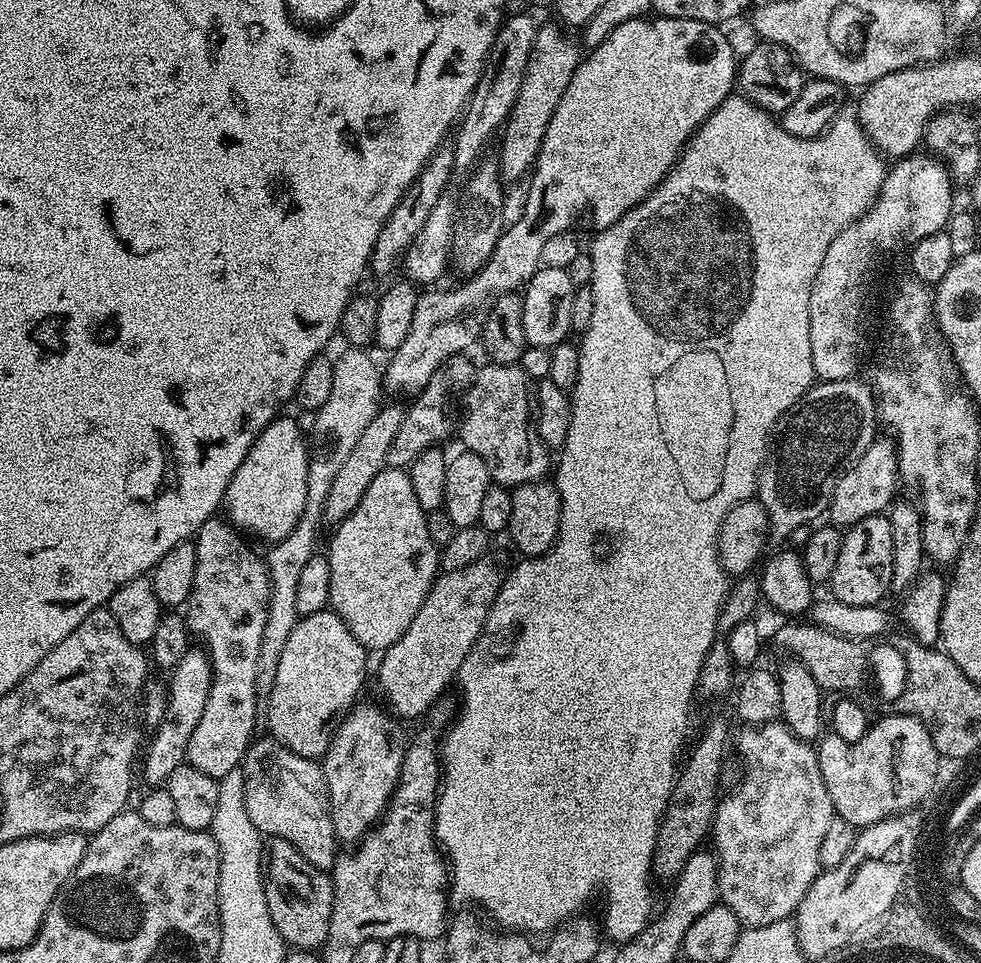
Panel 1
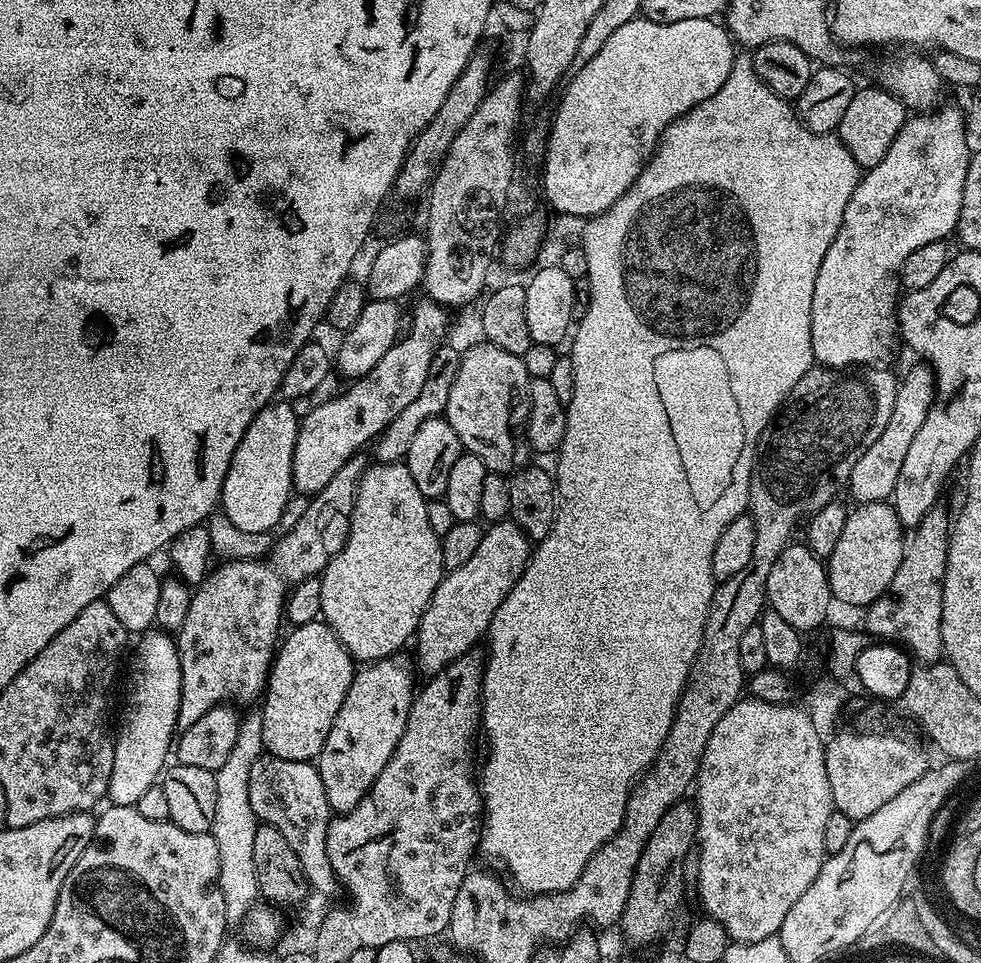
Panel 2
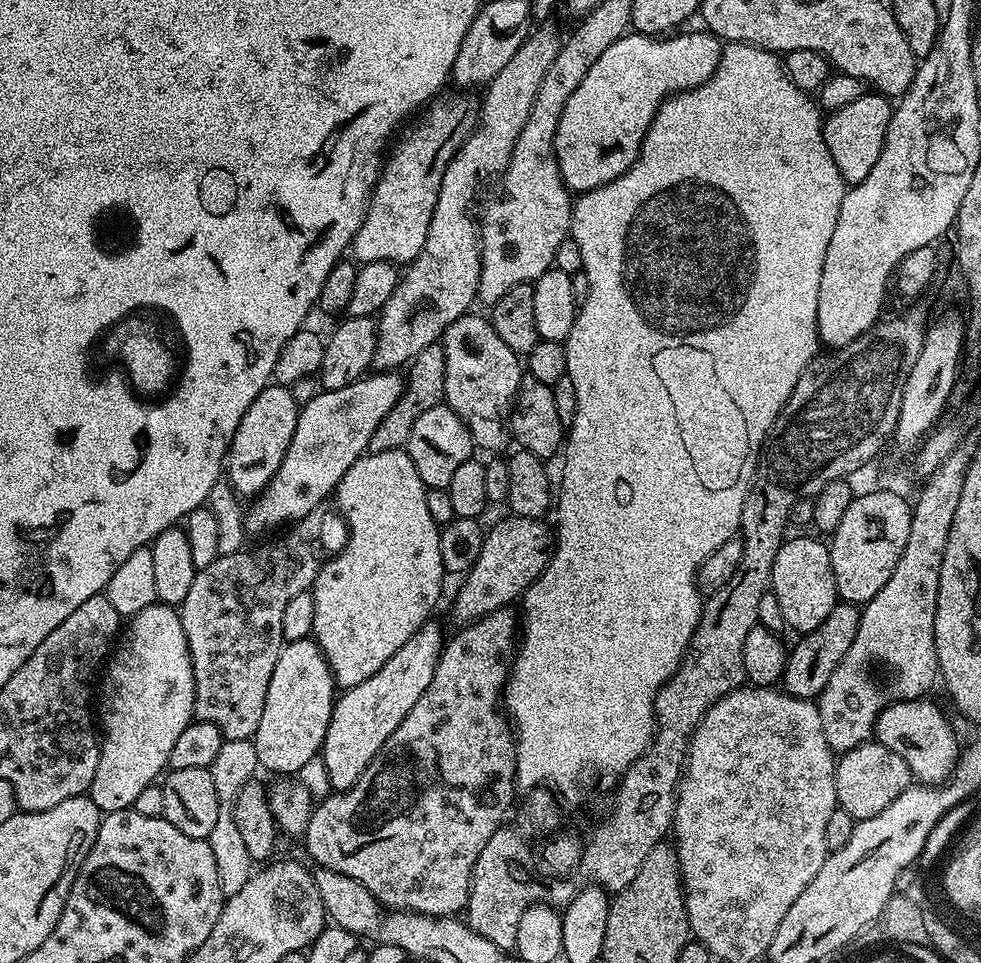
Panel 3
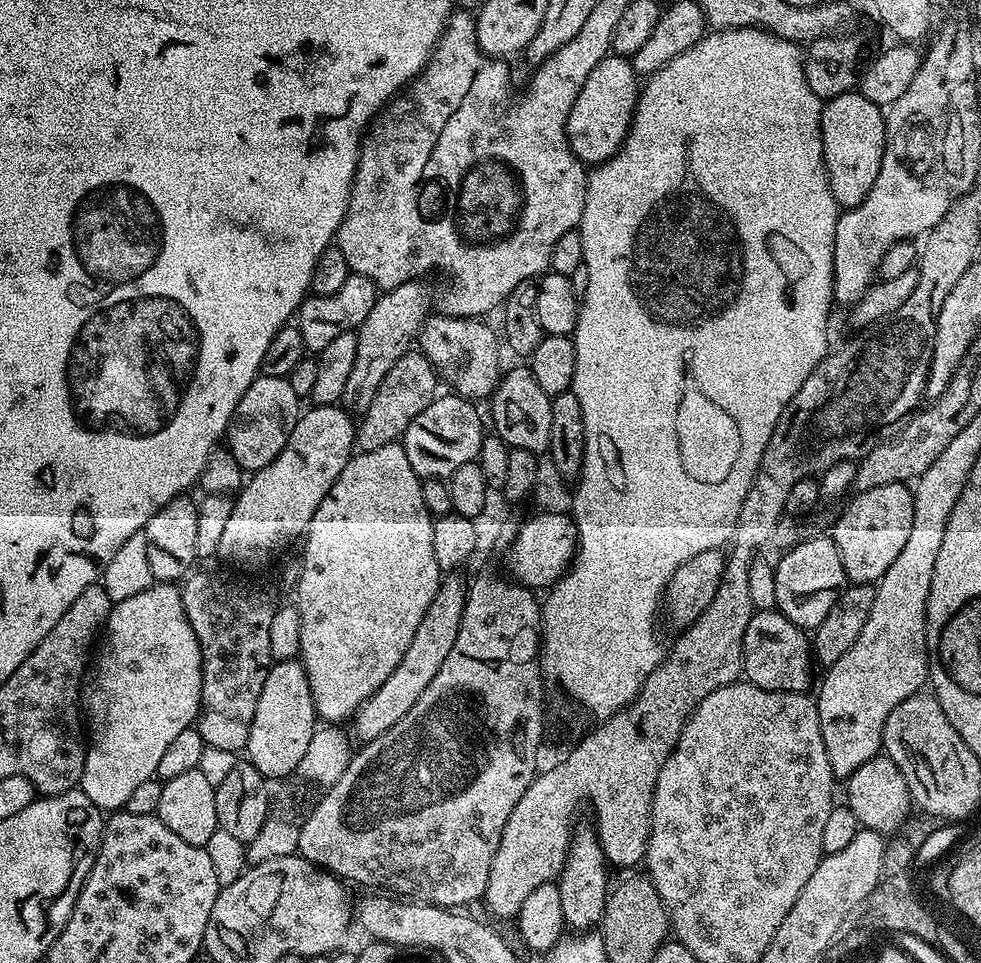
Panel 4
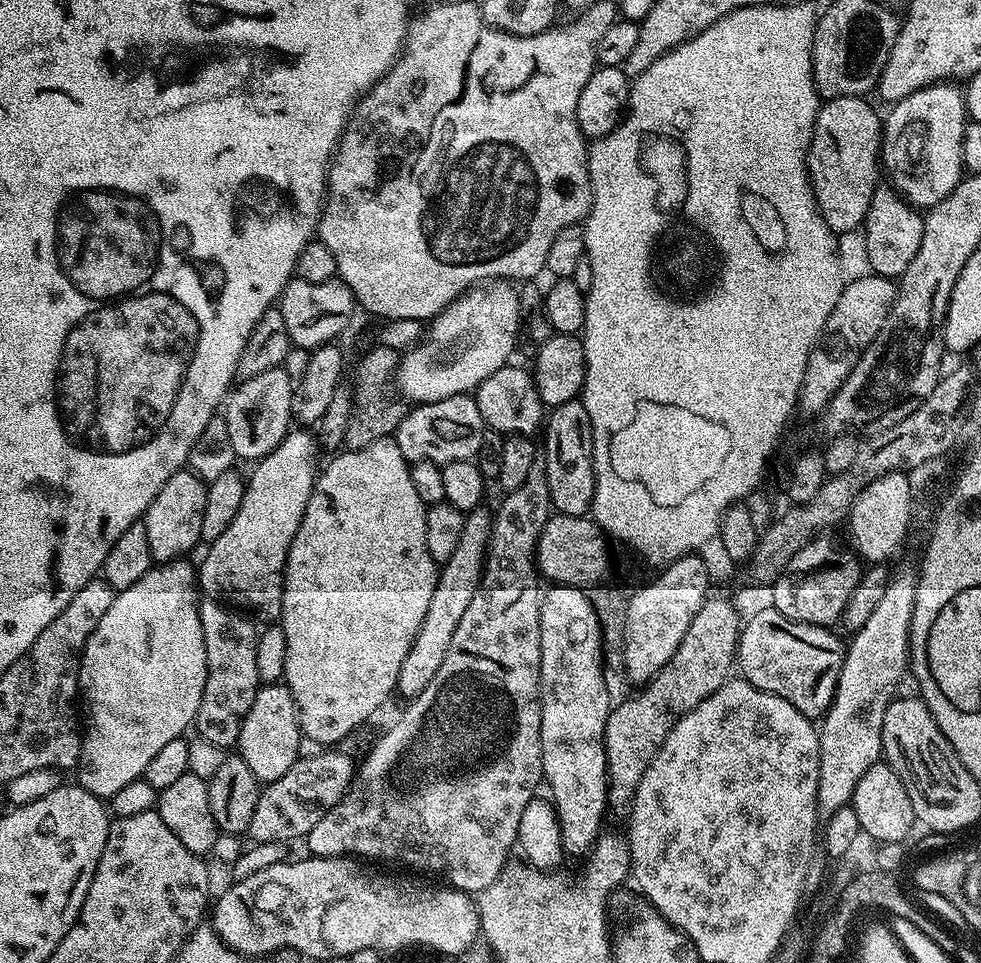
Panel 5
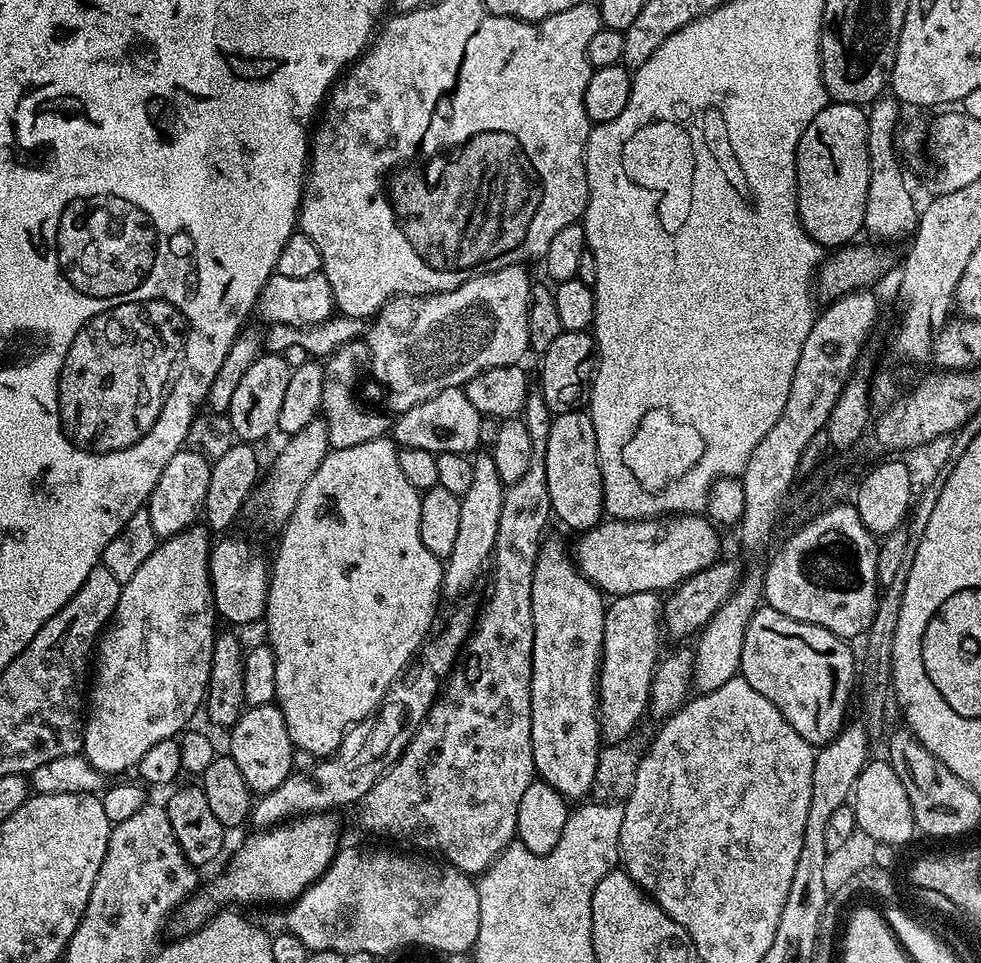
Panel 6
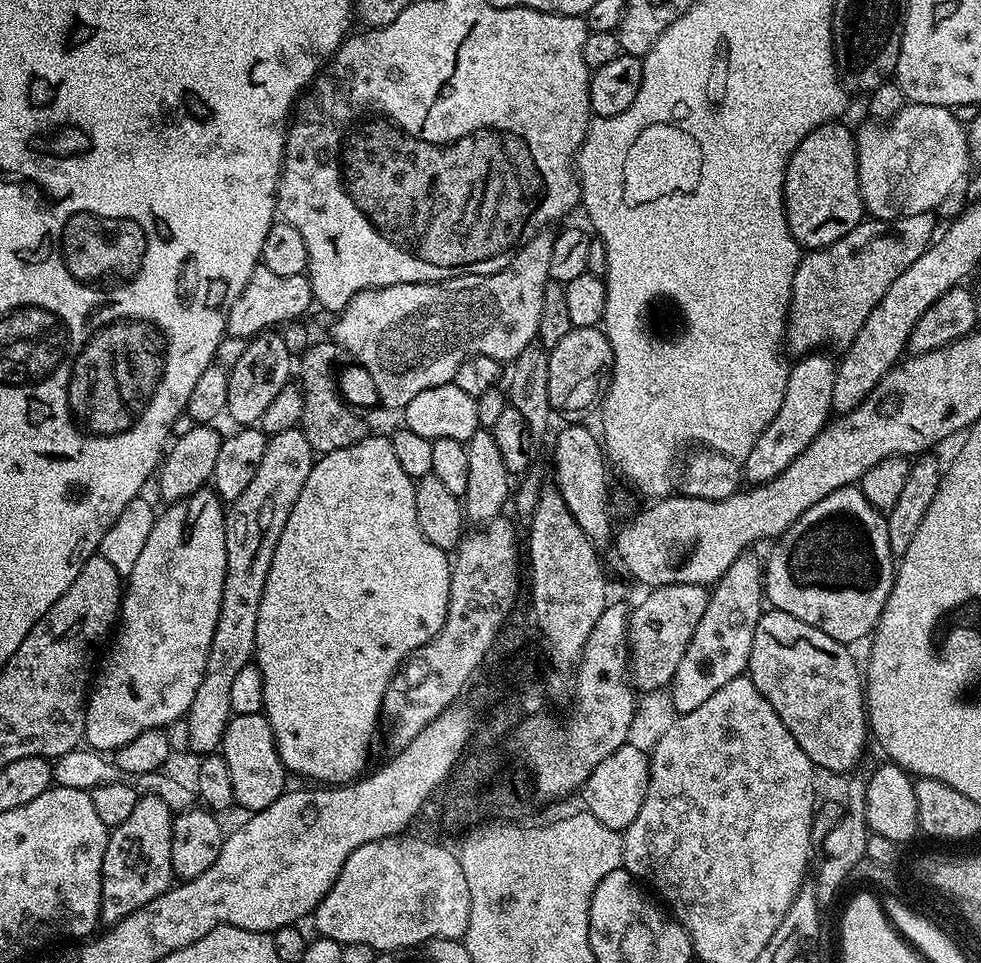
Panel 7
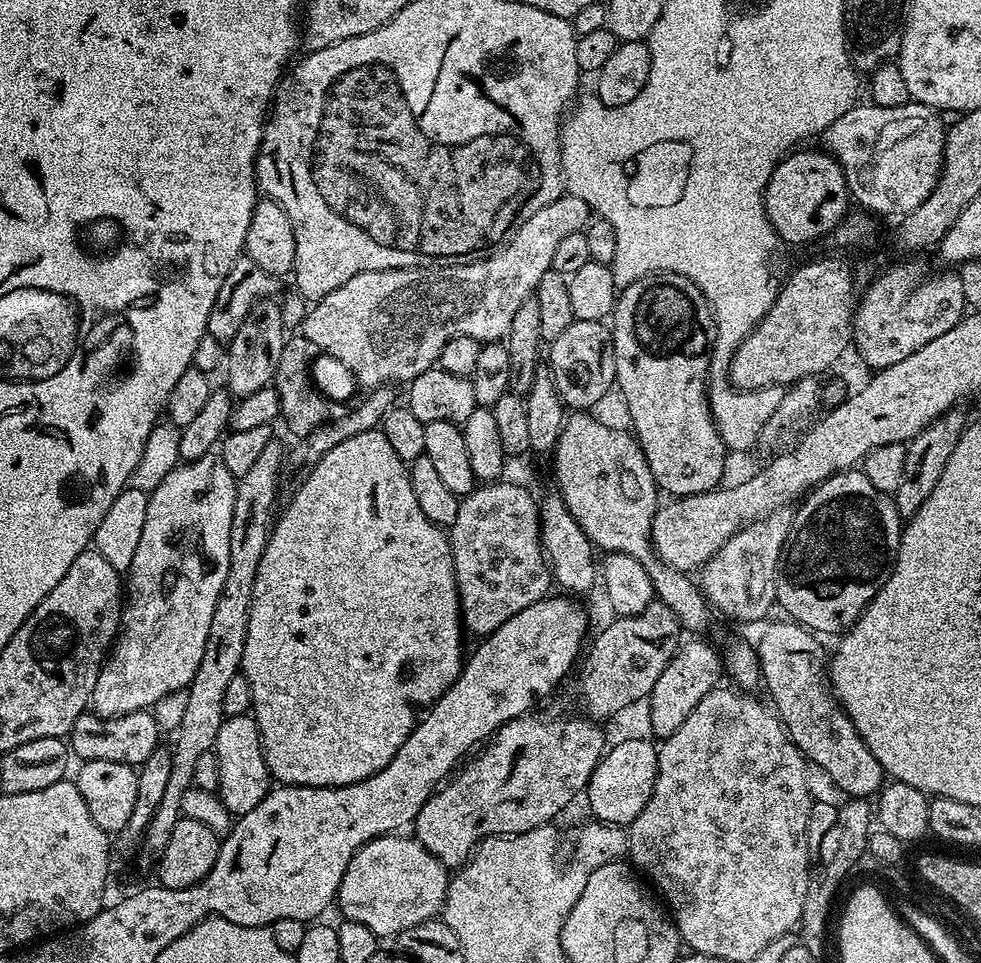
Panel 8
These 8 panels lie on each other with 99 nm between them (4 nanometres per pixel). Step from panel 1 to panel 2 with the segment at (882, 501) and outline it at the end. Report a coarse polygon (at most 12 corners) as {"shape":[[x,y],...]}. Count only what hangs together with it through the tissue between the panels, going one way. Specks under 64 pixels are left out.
{"shape":[[919,362],[899,377],[886,430],[846,481],[856,504],[887,501],[936,397]]}

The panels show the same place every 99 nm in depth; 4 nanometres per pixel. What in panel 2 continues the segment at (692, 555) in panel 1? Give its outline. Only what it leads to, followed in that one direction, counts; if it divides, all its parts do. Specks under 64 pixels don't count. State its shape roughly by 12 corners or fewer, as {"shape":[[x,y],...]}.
{"shape":[[737,55],[585,226],[479,855],[564,892],[702,646],[862,175]]}

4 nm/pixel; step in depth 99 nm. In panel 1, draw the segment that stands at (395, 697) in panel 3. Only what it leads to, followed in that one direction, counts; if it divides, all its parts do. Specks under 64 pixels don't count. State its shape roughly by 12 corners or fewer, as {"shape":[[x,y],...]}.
{"shape":[[360,702],[322,758],[337,841],[388,809],[406,747],[387,707]]}

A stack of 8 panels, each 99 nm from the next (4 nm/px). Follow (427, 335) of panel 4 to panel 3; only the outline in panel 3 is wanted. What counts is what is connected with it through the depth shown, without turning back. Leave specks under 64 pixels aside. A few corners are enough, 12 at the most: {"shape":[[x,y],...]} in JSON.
{"shape":[[491,319],[442,337],[443,403],[488,454],[510,444],[522,360]]}

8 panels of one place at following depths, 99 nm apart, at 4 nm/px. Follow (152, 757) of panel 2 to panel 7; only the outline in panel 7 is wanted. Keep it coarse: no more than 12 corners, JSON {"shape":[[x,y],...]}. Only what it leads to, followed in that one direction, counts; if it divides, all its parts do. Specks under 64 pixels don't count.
{"shape":[[211,487],[167,505],[126,578],[84,740],[187,717],[226,578]]}

